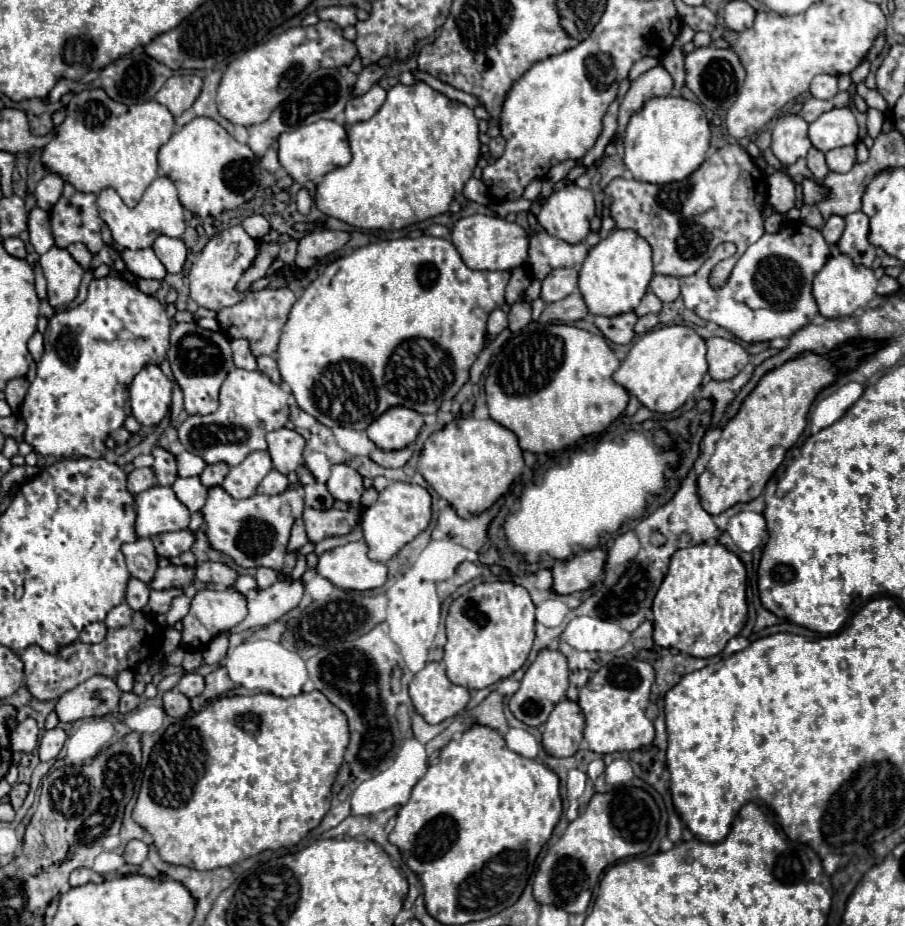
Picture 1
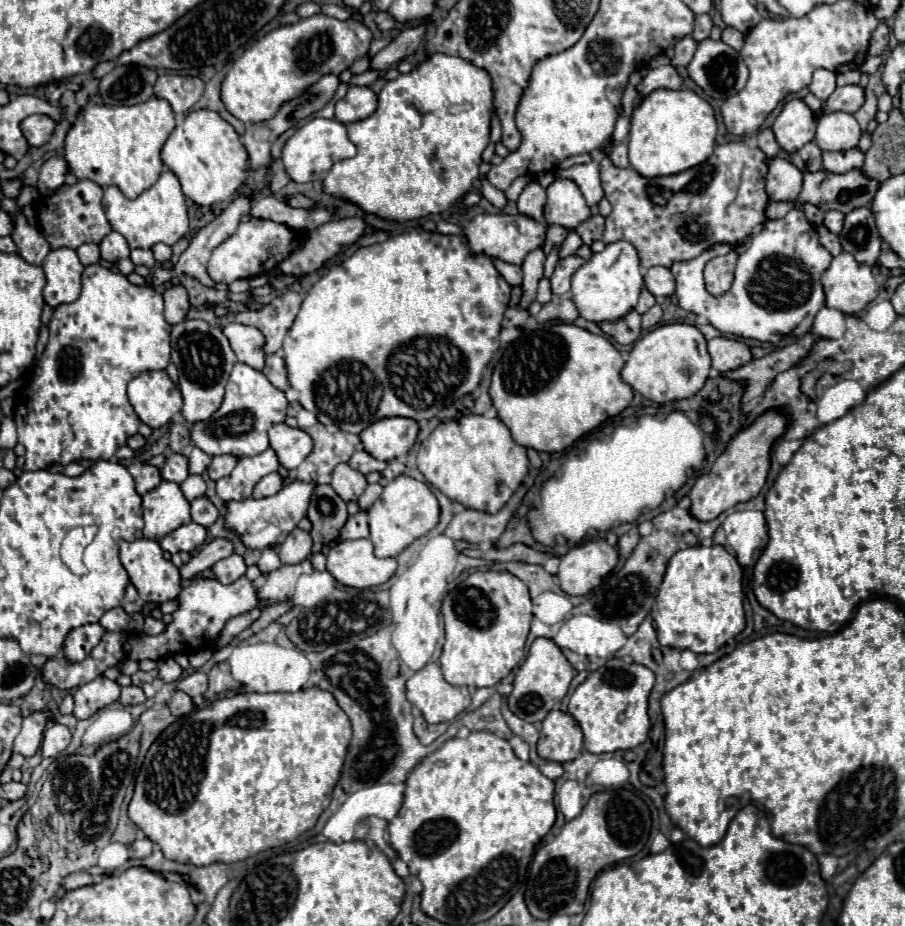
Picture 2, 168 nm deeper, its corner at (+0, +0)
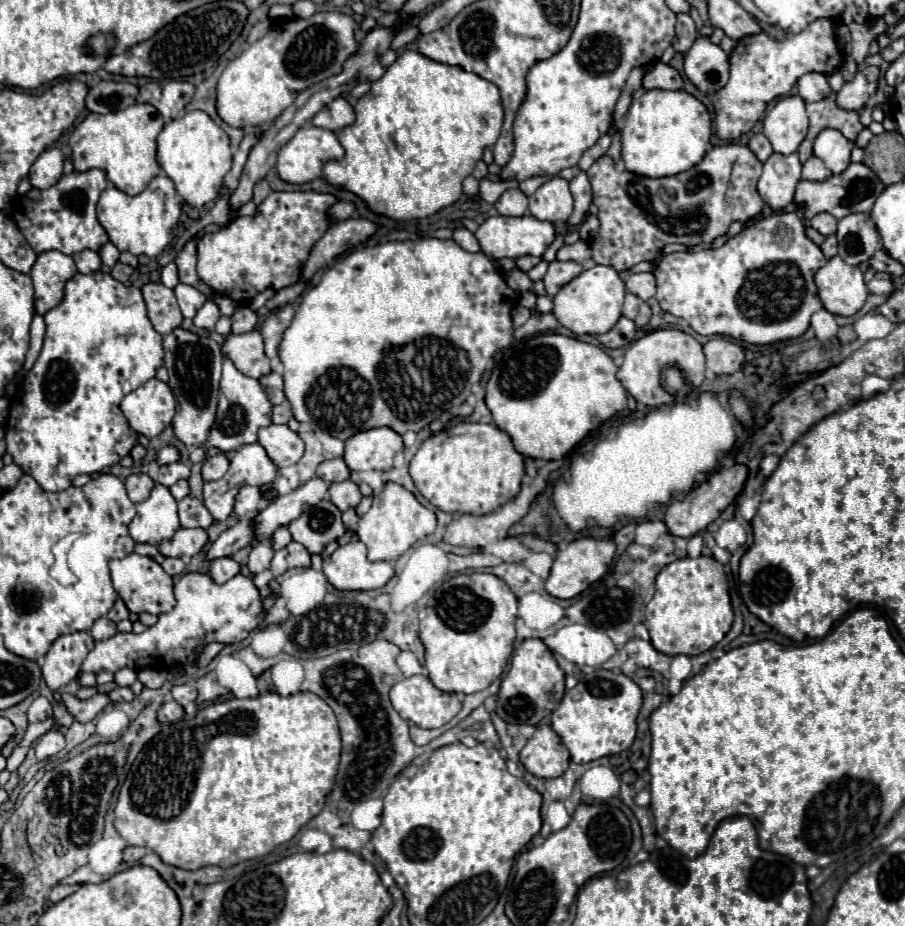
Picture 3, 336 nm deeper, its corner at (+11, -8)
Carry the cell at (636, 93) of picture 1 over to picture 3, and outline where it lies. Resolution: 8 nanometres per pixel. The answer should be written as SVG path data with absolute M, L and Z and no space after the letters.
M658 62L652 72L648 72L642 80L644 88L646 90L652 90L652 88L662 88L662 90L680 90L684 80L682 80L682 74L678 70L674 70L670 64L664 64L664 62Z

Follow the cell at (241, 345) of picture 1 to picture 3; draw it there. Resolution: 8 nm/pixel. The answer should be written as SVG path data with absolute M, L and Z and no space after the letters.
M258 330L230 334L222 346L222 352L224 356L230 356L234 366L250 378L262 378L272 372L272 364L264 354L264 342Z

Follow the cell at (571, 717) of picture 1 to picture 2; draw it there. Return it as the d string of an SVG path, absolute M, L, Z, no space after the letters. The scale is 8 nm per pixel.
M551 710L543 720L537 752L551 762L569 762L581 754L583 732L569 712Z

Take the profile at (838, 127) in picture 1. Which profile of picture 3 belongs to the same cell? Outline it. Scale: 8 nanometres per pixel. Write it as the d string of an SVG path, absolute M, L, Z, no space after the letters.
M822 130L814 140L814 156L818 156L832 174L842 174L850 164L852 144L838 130Z

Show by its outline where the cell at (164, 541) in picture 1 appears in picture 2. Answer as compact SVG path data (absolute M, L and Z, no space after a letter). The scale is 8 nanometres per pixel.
M185 524L181 528L177 528L175 532L167 534L163 540L159 540L159 546L169 552L169 554L177 554L181 550L185 552L193 552L197 546L201 546L205 542L207 530L199 524Z

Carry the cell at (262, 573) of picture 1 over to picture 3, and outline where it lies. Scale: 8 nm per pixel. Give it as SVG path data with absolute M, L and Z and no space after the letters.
M256 542L252 546L252 552L250 552L250 560L248 560L248 568L252 574L258 574L262 570L266 570L270 566L270 560L274 556L274 550L268 542Z

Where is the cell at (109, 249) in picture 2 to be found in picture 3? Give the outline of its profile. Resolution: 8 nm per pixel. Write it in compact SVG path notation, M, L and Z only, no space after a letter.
M112 242L104 244L98 254L102 256L102 262L104 262L106 266L110 266L110 268L119 261L120 252L118 252L118 248L116 248Z

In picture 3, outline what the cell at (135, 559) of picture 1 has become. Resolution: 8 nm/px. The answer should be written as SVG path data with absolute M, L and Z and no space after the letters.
M132 552L130 556L126 556L122 560L112 560L110 562L110 576L112 576L114 590L124 600L126 608L134 614L148 612L148 614L158 616L158 614L170 612L176 604L174 592L172 592L172 578L152 558L146 558L146 556L140 556L136 552Z

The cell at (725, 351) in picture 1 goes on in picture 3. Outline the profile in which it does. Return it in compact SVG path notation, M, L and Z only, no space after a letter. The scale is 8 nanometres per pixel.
M726 338L708 340L704 344L704 354L706 354L706 366L714 374L734 374L744 364L742 346L730 342Z

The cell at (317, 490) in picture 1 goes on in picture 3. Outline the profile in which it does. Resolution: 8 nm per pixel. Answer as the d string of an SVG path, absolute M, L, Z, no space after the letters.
M326 498L290 522L288 530L292 540L300 542L310 554L320 554L328 542L344 536L346 526L342 522L342 512Z

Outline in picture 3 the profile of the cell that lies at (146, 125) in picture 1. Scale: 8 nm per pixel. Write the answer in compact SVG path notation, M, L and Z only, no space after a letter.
M132 104L126 110L110 114L88 114L70 134L74 168L102 168L108 180L122 192L134 196L146 190L154 176L168 176L156 162L156 138L164 128L162 116L152 104Z

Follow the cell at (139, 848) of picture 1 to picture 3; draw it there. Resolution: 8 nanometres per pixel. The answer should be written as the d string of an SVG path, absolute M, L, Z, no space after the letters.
M128 846L128 848L124 850L124 862L128 862L128 864L138 864L138 862L140 862L140 858L142 858L142 856L146 856L146 854L148 854L148 850L146 850L146 848Z

